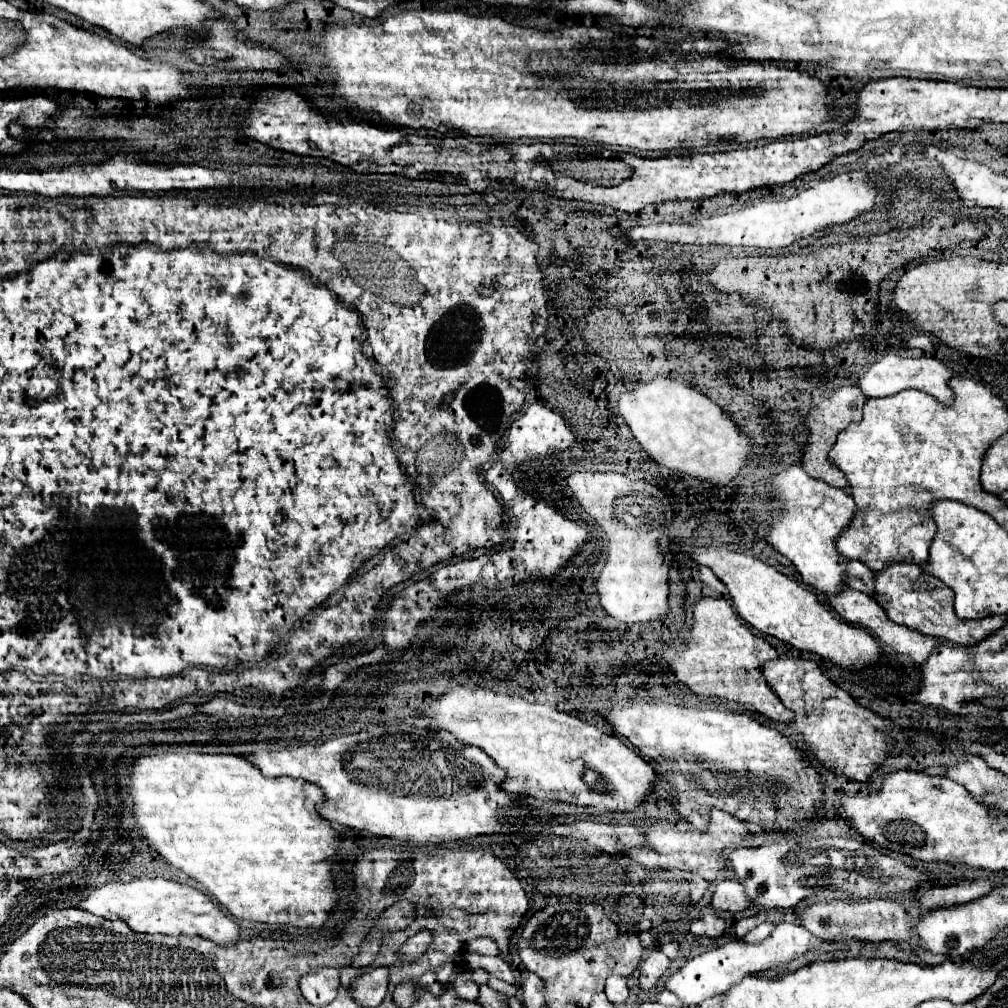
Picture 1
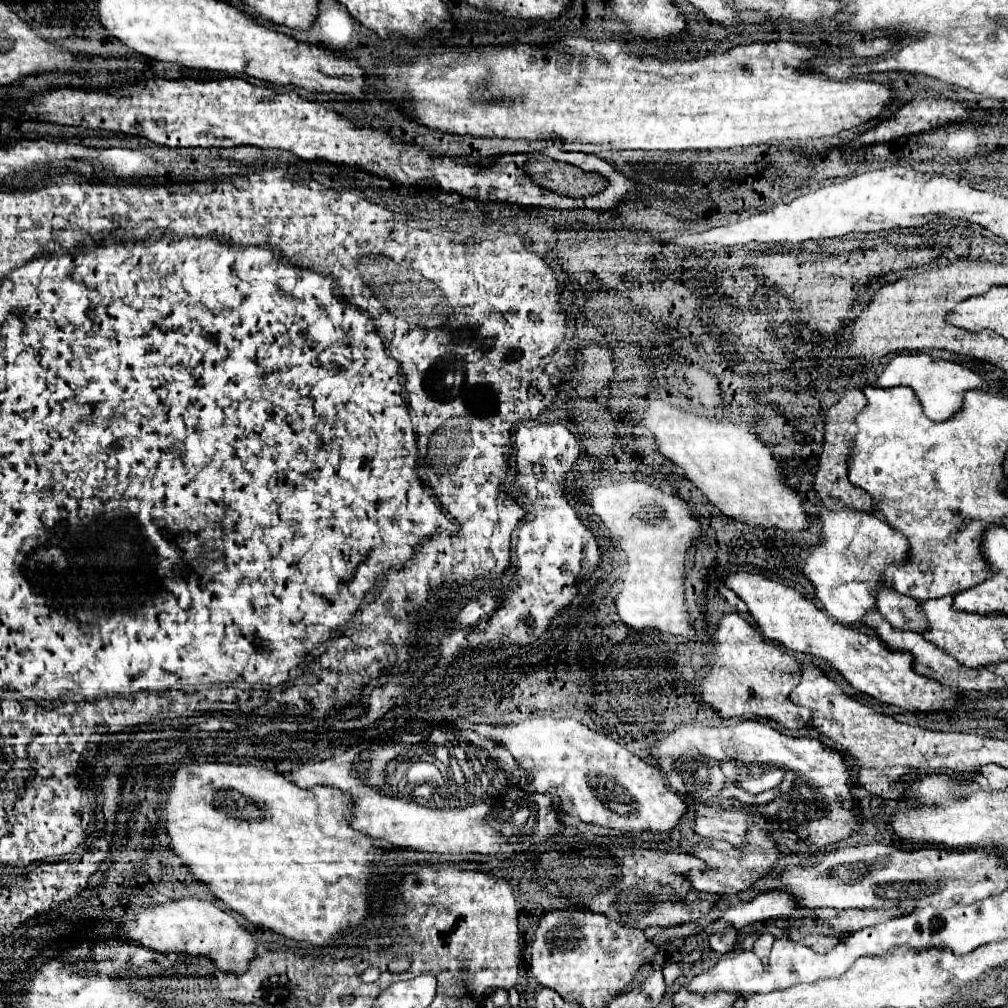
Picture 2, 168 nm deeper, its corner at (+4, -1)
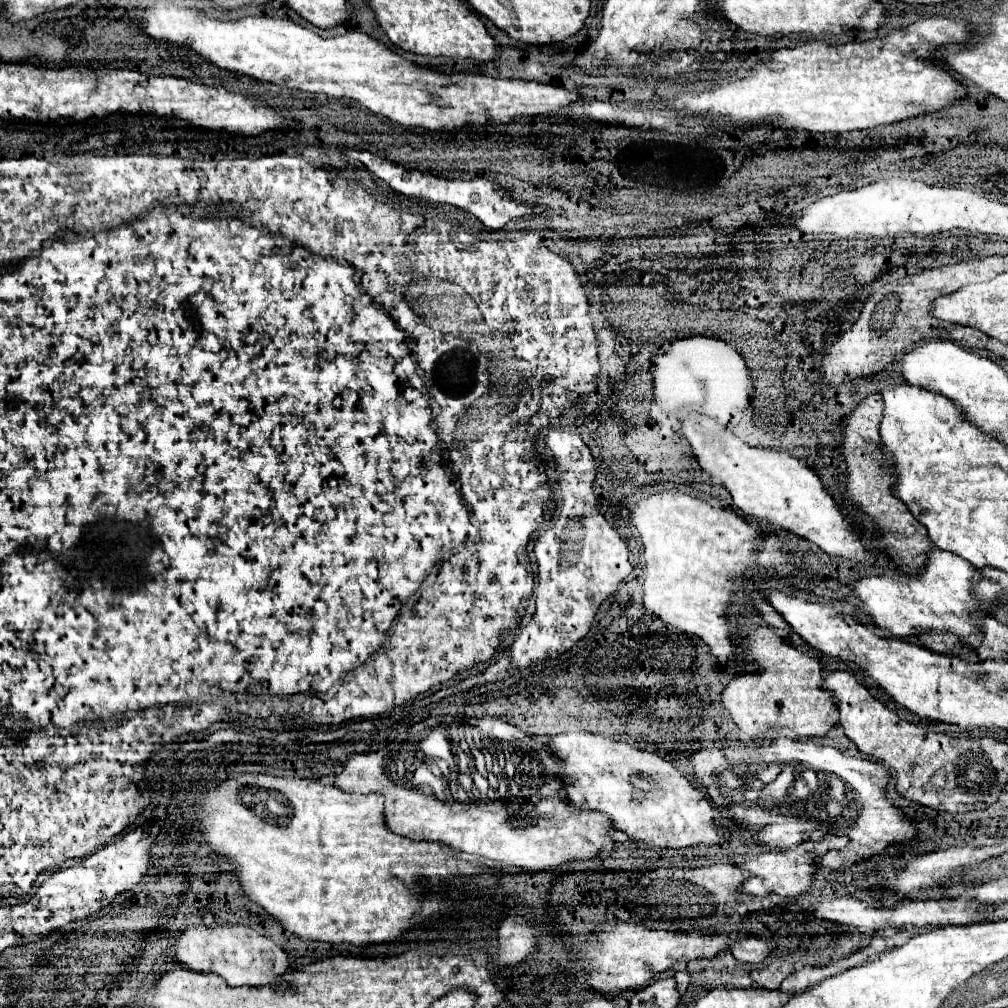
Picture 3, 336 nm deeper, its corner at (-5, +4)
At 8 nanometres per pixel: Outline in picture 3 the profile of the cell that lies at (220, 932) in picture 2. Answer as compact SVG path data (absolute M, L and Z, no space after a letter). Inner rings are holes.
M191 924L175 938L175 958L185 968L195 972L213 972L221 976L229 986L261 986L261 984L281 984L287 986L287 982L277 982L277 976L289 970L287 954L269 938L257 934L249 926L241 924Z

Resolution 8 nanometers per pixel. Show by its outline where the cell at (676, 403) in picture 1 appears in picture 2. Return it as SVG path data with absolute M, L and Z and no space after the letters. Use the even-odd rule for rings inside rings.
M656 399L644 411L642 425L654 433L654 439L660 447L660 453L664 457L668 457L674 465L684 469L686 477L726 517L738 519L738 521L748 523L748 525L756 525L756 527L778 527L778 529L790 531L790 533L804 531L804 529L810 527L810 515L804 509L802 497L794 489L790 489L782 469L778 467L778 463L774 461L774 457L770 453L770 449L760 439L756 439L752 433L748 433L746 429L742 429L738 425L732 425L732 423L726 423L726 421L712 421L712 419L698 417L698 415L686 411L686 409L680 409L676 405L660 401L660 399Z

